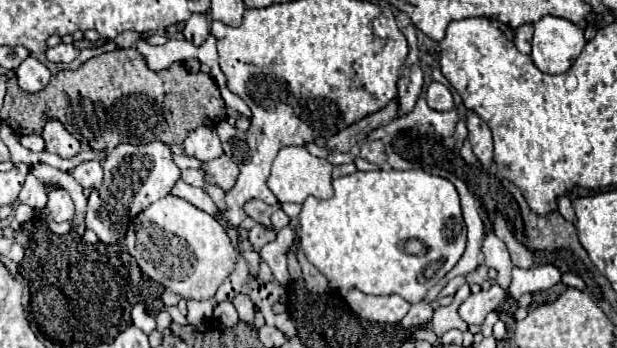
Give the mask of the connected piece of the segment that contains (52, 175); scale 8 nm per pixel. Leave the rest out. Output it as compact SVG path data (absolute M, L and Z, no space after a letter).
M45 163L35 165L33 175L35 175L43 185L47 185L49 189L51 189L51 187L61 187L61 189L65 189L65 191L71 195L71 199L75 201L75 215L73 215L73 227L71 227L71 231L77 233L77 235L83 235L83 233L85 233L83 217L85 217L85 213L87 213L87 197L83 195L81 185L79 185L69 173L63 173L63 171L59 171L59 169L55 169L55 167L49 167L49 165L45 165Z

